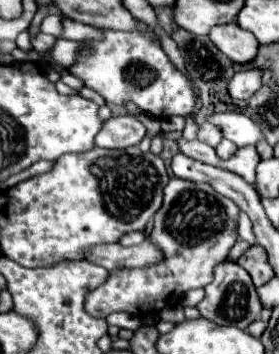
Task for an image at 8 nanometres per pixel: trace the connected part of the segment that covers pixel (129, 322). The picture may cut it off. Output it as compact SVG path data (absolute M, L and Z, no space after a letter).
M111 313L107 317L107 323L117 325L119 329L131 329L131 331L137 331L141 327L141 321L133 315L127 315L127 313Z

